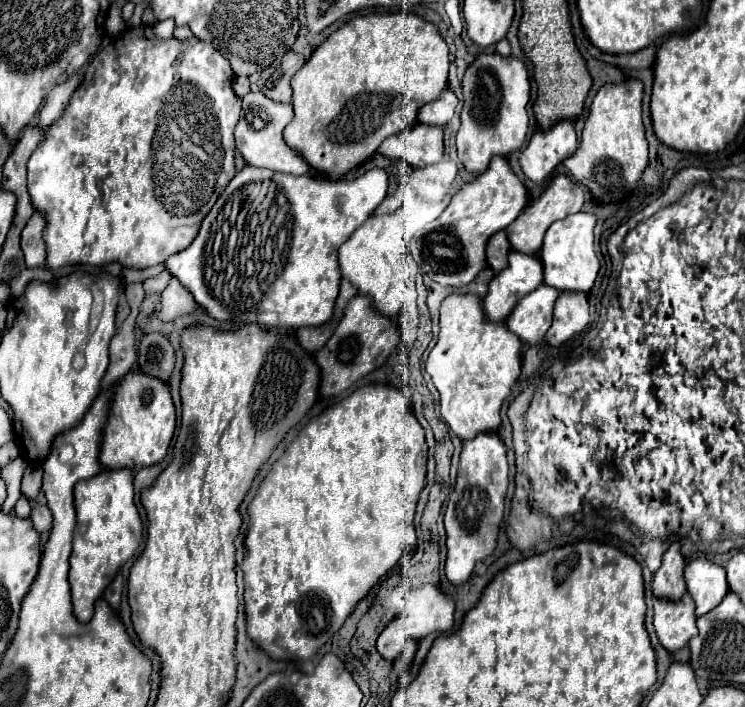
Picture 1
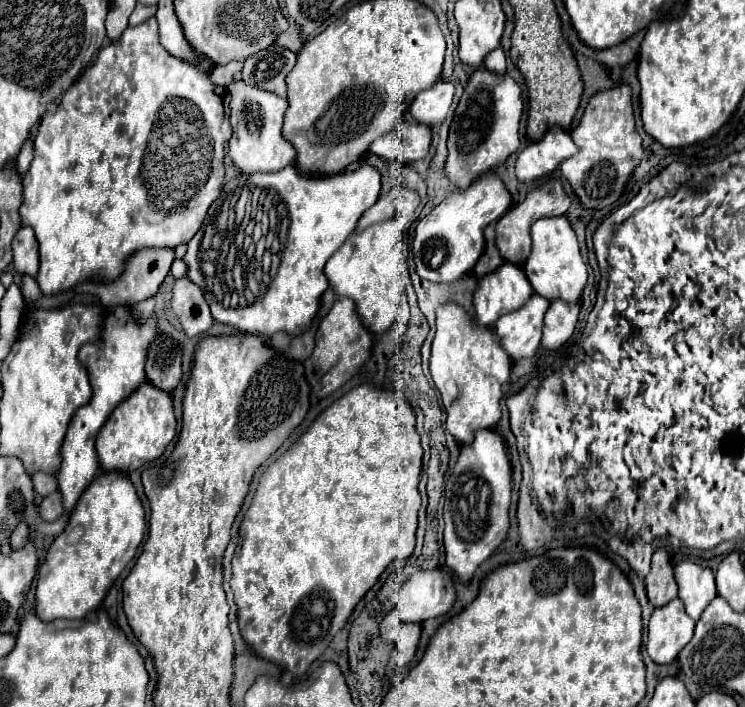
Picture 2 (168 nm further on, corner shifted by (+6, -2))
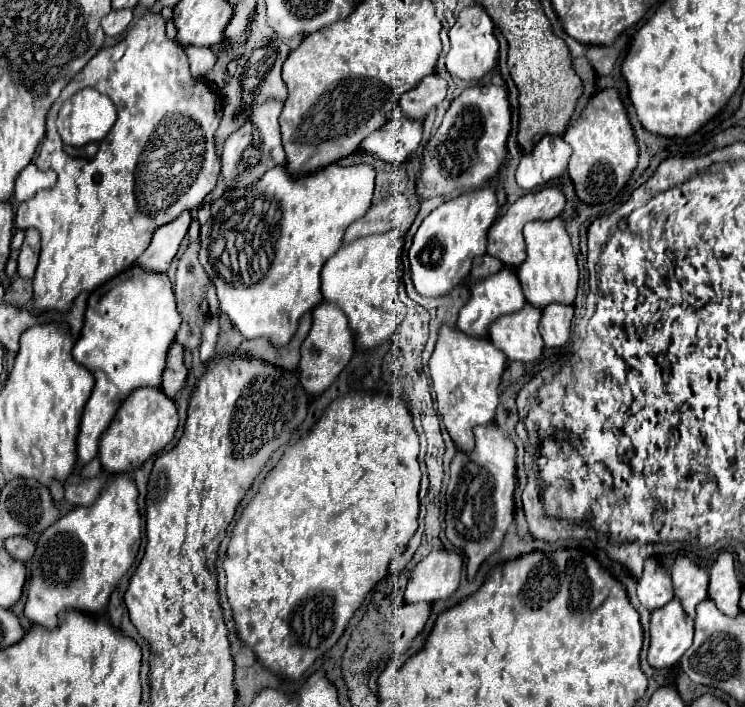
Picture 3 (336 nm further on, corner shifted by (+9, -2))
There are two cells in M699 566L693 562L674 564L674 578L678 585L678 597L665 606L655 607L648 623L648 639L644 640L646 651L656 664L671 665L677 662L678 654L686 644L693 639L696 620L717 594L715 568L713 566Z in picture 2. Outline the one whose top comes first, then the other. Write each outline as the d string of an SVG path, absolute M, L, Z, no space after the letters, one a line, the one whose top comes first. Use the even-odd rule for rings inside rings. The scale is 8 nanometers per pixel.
M693 562L674 564L674 578L678 585L678 598L685 605L687 615L693 620L699 620L717 594L715 568L713 566L699 566Z
M677 597L665 606L655 607L648 623L646 651L656 664L671 665L693 639L696 621L687 615L685 605Z

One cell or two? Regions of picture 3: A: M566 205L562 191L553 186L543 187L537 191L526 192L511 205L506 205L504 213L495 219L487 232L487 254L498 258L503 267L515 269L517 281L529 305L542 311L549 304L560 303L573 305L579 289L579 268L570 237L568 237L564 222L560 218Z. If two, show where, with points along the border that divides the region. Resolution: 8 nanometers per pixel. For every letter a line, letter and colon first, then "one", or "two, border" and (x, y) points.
A: two, border (558, 217), (531, 220), (523, 227), (526, 254), (522, 263), (515, 269)

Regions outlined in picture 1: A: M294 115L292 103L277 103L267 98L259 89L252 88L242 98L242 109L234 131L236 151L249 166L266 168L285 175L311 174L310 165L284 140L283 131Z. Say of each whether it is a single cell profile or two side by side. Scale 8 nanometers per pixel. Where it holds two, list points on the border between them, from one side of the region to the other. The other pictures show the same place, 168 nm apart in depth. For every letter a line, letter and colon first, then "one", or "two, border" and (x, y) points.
A: one

